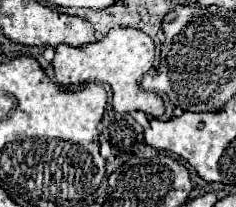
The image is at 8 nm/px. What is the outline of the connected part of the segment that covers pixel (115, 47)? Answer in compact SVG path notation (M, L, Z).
M112 28L100 42L86 44L82 48L72 48L66 44L60 44L56 48L56 56L52 60L56 82L60 86L70 84L86 84L86 82L106 82L112 86L112 106L114 112L132 112L142 110L154 118L160 118L164 114L164 102L154 92L148 92L140 86L142 76L152 68L154 64L154 42L144 32L136 28Z

